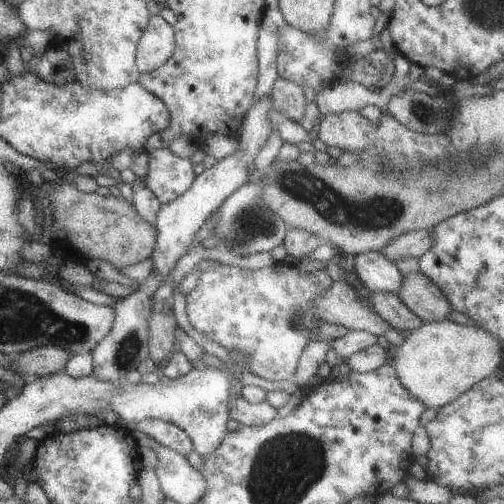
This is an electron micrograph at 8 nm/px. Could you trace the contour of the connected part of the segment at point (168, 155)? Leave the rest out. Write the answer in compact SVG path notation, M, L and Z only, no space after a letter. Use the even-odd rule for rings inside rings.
M169 148L150 149L147 187L161 204L173 202L182 196L197 178L191 158L178 158Z

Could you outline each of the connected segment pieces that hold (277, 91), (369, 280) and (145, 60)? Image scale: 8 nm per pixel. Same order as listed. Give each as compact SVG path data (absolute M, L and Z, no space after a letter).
M278 77L271 88L271 101L273 110L282 112L287 119L297 123L302 120L307 101L298 83Z
M365 252L354 257L358 278L372 292L396 293L400 288L403 273L382 253Z
M151 15L150 22L138 42L136 67L142 74L156 70L174 54L174 28L160 15Z

